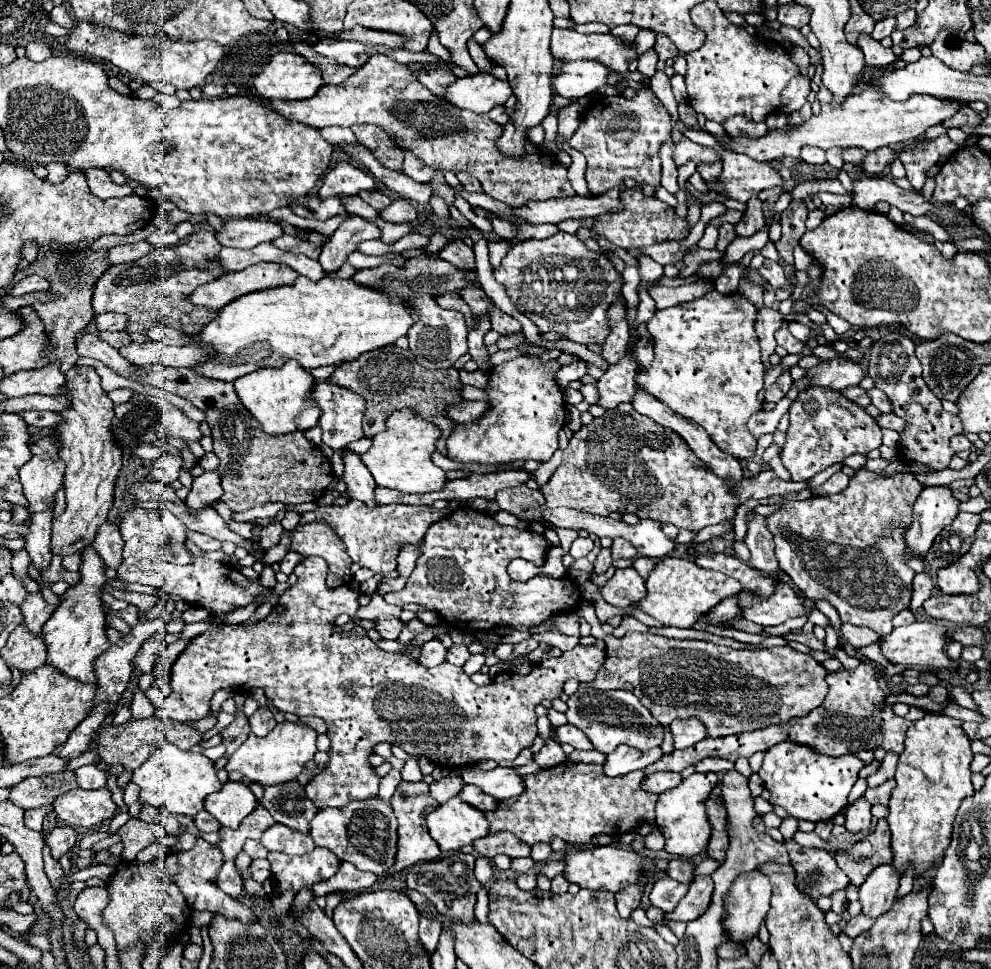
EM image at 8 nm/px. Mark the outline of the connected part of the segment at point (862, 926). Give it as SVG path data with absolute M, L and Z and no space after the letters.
M859 913L857 917L853 917L853 919L847 923L845 933L847 933L849 937L857 937L859 933L865 933L865 931L867 931L871 925L873 925L873 917Z

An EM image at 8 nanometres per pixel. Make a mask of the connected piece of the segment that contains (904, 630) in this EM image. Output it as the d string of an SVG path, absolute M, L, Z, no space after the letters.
M915 621L911 625L903 625L893 629L889 635L881 637L881 653L899 665L917 665L917 667L954 668L959 667L954 661L945 655L947 645L947 629L935 621Z

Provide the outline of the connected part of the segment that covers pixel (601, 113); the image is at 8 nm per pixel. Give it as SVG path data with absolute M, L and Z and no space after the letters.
M651 89L637 91L635 99L621 95L597 99L571 139L569 147L577 149L587 159L585 179L593 195L603 195L613 187L621 187L625 179L633 179L639 185L661 187L661 159L659 149L671 137L671 115L653 95Z

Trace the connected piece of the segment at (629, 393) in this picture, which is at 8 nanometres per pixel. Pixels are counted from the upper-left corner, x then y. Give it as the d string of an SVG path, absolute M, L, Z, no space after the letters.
M631 347L627 351L627 357L619 363L613 365L603 373L603 377L597 383L599 389L599 405L605 409L617 409L619 403L631 403L635 395L635 371L637 371L637 361L631 355Z

